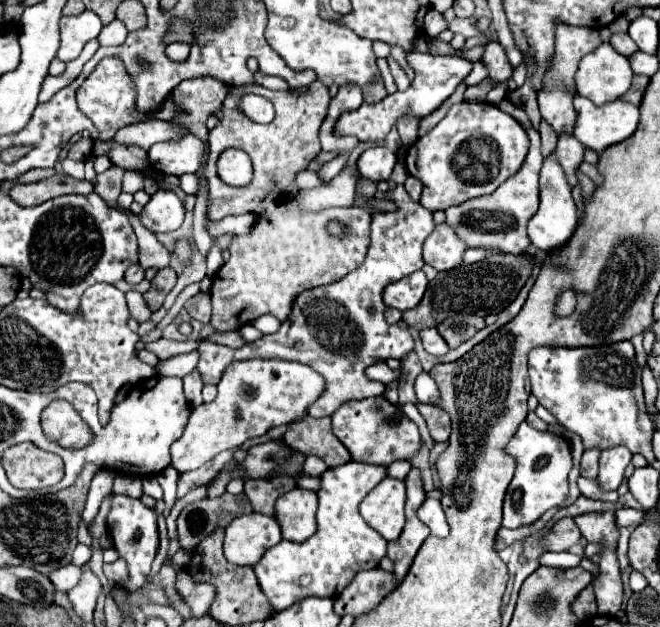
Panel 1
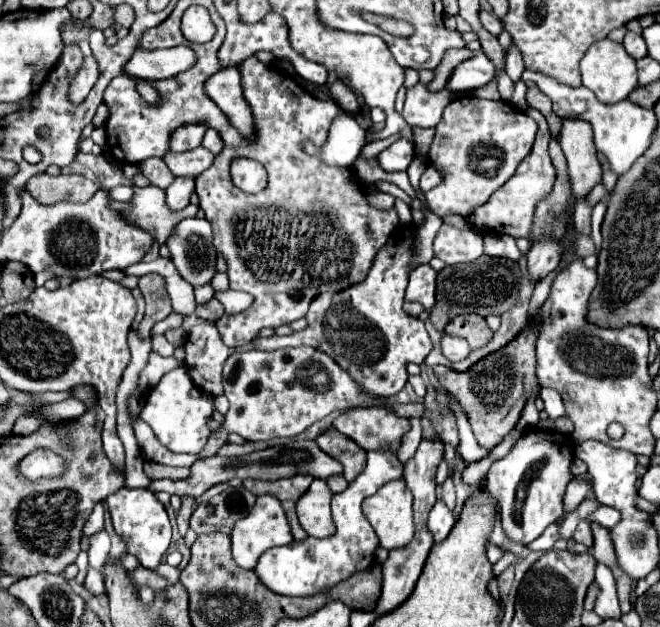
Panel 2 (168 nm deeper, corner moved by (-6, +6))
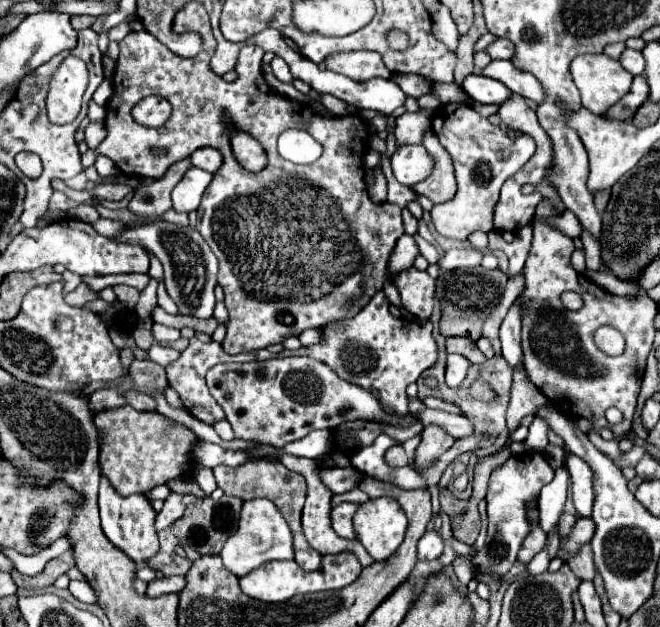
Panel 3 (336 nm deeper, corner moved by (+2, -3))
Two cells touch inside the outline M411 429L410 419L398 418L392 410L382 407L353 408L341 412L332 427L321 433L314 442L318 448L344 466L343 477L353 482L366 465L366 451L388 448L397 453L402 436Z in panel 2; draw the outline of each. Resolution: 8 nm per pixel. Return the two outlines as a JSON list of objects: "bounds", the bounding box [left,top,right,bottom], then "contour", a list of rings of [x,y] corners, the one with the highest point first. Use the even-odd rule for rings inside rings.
[{"bounds":[332,407,411,453],"contour":[[[382,407],[353,408],[341,412],[332,427],[353,440],[362,450],[388,448],[397,453],[402,436],[411,429],[410,419],[398,418]]]},{"bounds":[314,427,366,482],"contour":[[[329,427],[327,432],[321,433],[314,442],[318,448],[331,458],[338,460],[344,466],[343,477],[353,482],[366,465],[366,450],[362,450],[353,440],[346,438]]]}]

